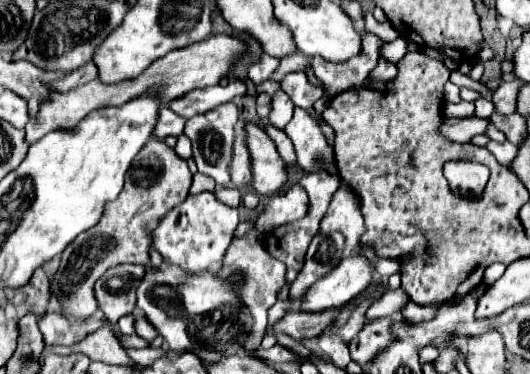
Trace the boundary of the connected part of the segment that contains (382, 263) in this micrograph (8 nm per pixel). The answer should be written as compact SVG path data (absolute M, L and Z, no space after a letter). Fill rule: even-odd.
M377 258L375 260L375 270L377 270L377 276L379 278L389 278L391 274L397 274L397 262L393 262L393 260L381 260L381 258Z

